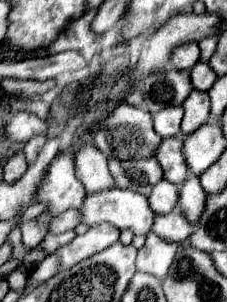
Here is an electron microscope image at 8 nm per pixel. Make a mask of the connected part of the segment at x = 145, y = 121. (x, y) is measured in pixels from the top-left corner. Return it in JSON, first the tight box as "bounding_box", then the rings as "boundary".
{"bounding_box":[92,103,162,159],"boundary":[[[118,103],[116,107],[112,107],[106,115],[104,121],[100,121],[94,129],[92,129],[92,137],[94,137],[94,145],[106,155],[106,157],[118,157],[118,159],[140,159],[140,157],[152,157],[156,145],[162,141],[162,137],[158,137],[152,129],[152,117],[148,111],[132,107],[128,103]]]}

